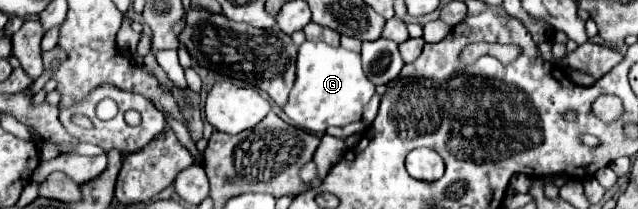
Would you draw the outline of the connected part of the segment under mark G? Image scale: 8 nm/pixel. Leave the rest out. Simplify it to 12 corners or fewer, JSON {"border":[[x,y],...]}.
{"border":[[303,42],[283,112],[301,130],[361,120],[359,54]]}

